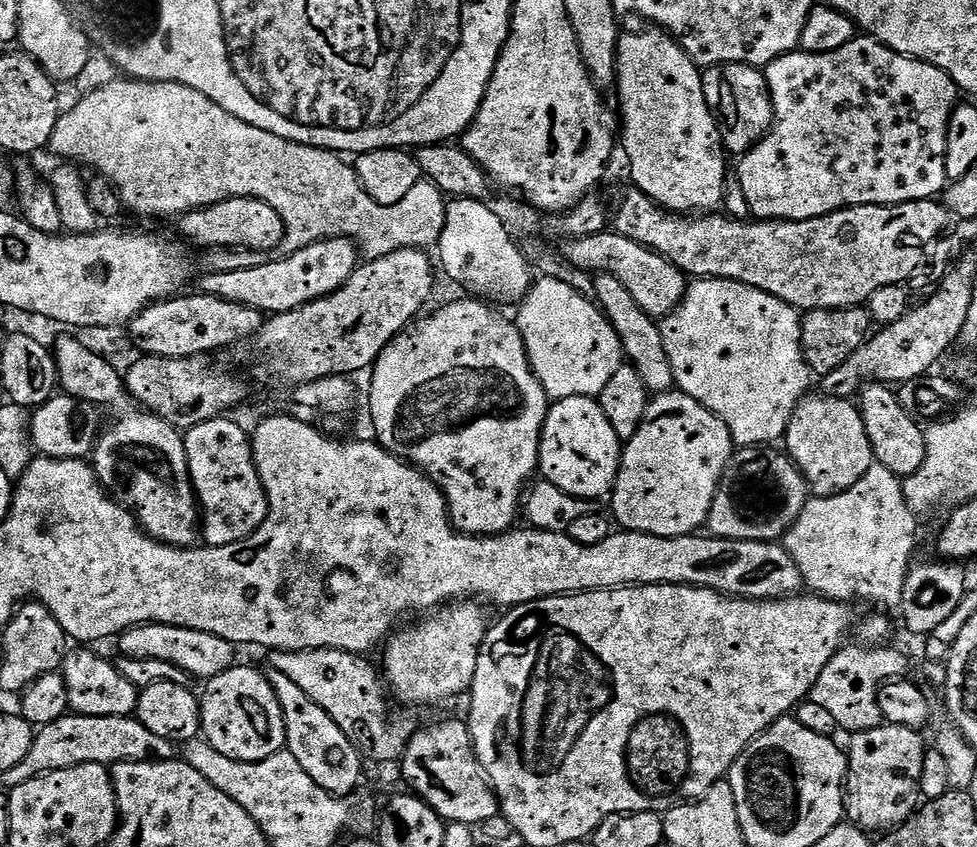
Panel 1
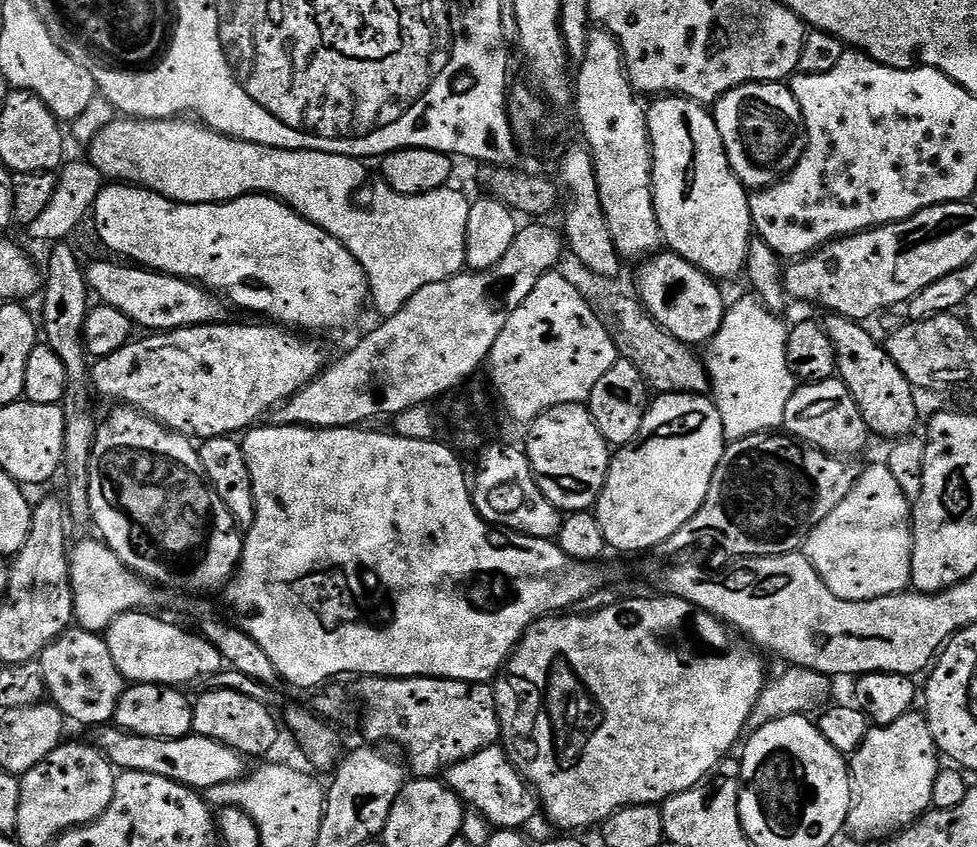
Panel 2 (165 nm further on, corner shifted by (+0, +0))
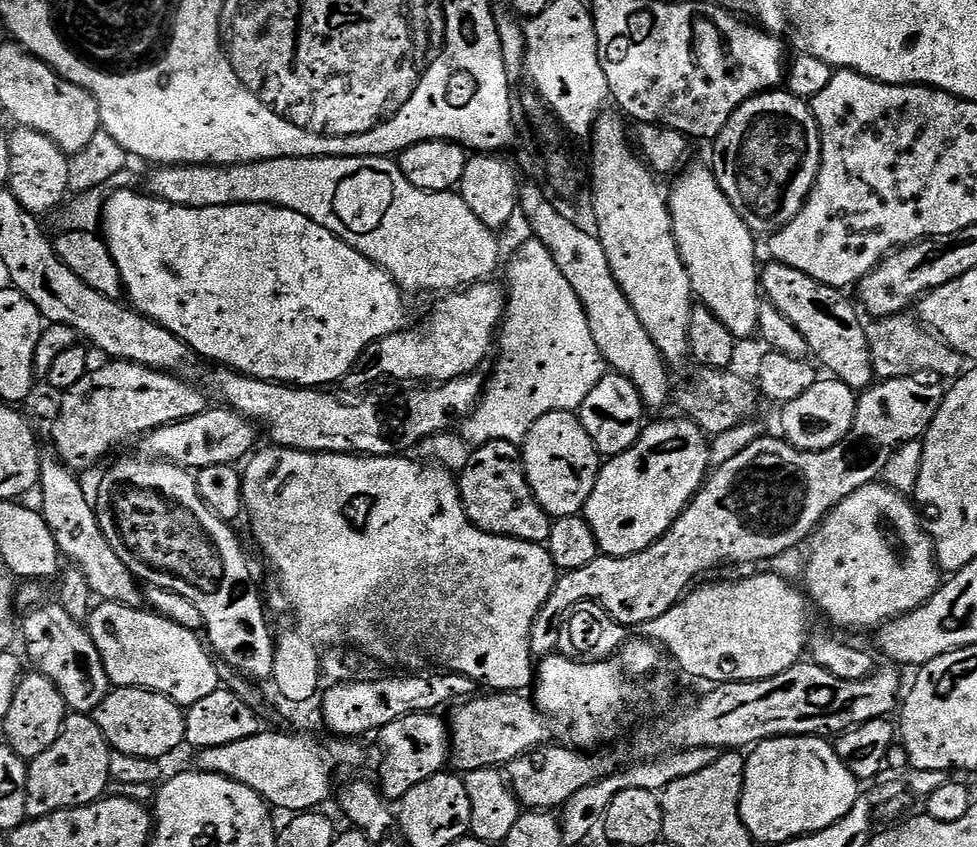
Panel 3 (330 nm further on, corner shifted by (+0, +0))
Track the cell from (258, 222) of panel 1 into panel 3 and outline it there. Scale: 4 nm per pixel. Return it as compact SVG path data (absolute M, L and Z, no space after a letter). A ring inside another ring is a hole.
M118 189L107 193L104 203L102 235L108 244L110 254L118 266L118 274L126 300L143 316L158 322L170 334L174 334L182 342L186 342L205 360L226 368L233 368L243 376L252 376L256 380L271 380L281 386L298 388L320 388L336 386L355 368L360 355L374 341L401 331L405 327L408 312L404 309L405 293L388 272L376 265L356 248L339 240L334 233L318 226L318 222L310 222L302 214L285 208L275 208L272 204L227 204L226 206L210 206L209 208L187 208L181 204L171 204L151 194L143 194L140 190Z

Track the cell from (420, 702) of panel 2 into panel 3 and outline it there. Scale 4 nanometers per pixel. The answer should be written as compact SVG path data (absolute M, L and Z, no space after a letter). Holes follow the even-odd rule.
M497 691L484 695L488 696L477 695L451 709L450 760L460 767L461 773L506 766L519 756L549 743L549 721L529 697L527 700L527 695Z

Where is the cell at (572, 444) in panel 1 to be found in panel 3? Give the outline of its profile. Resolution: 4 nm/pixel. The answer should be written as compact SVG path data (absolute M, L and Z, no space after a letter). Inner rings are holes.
M575 411L552 412L538 418L523 440L522 455L528 484L549 516L559 518L583 513L600 477L602 457Z

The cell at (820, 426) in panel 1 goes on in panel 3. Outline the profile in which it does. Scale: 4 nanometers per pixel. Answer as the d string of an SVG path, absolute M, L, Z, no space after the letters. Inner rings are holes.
M835 378L817 379L806 394L787 401L780 412L780 428L783 439L804 452L824 452L847 440L852 432L858 411L858 396L853 388Z

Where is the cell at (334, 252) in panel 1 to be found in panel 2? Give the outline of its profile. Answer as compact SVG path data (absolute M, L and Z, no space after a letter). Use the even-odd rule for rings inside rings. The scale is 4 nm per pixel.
M96 260L87 265L88 287L97 301L114 306L114 310L122 310L137 329L148 328L144 330L155 334L173 332L176 328L195 328L201 324L229 323L229 301L213 289L181 276L112 260Z

